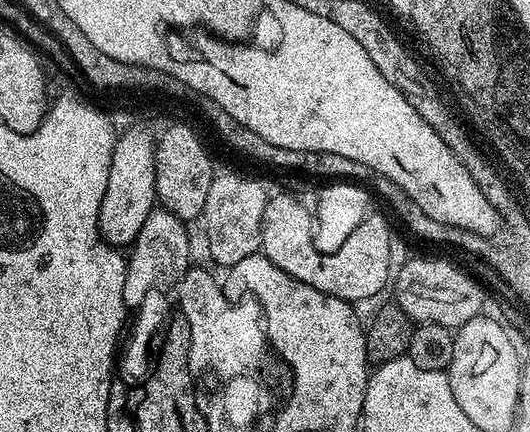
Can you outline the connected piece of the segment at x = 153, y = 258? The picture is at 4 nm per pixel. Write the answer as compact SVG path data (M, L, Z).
M155 207L147 215L147 223L139 231L133 242L127 260L123 283L123 299L126 306L136 307L141 304L151 289L175 289L181 283L191 261L189 261L189 233L186 222L179 220L174 213Z

